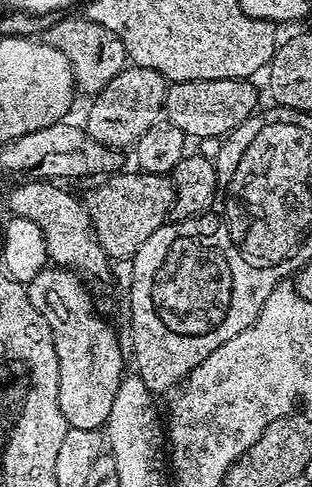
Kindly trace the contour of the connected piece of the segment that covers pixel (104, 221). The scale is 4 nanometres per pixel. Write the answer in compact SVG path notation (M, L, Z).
M117 172L105 177L97 190L83 199L84 209L88 211L88 218L96 232L96 239L100 247L108 253L109 259L124 258L131 260L138 248L158 232L160 226L169 221L174 198L174 188L171 177L162 174L124 174Z

